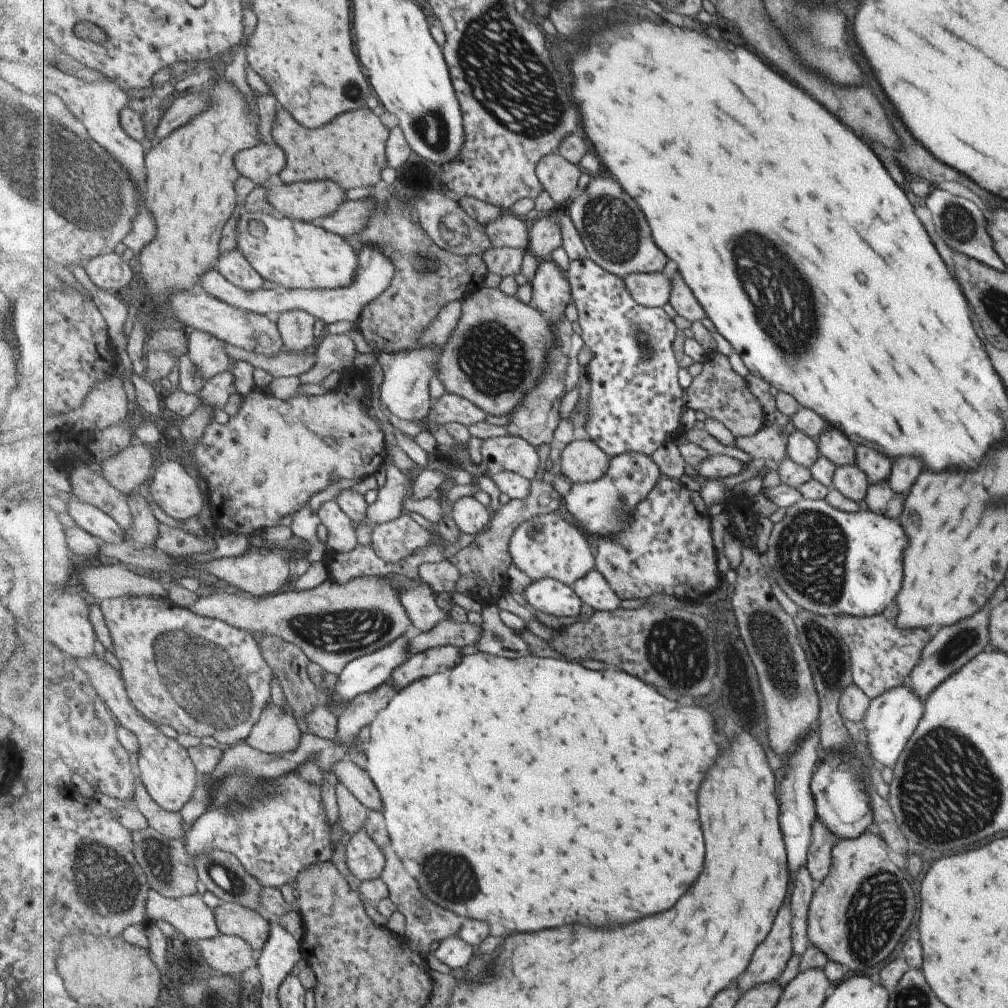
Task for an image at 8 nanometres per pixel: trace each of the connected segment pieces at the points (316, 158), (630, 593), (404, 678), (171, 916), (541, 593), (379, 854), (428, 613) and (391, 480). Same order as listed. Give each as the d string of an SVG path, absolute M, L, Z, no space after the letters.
M284 107L278 112L274 123L273 135L278 146L281 146L288 157L288 165L280 173L283 183L293 184L301 181L335 180L343 190L349 188L373 187L381 182L381 170L389 166L387 144L392 130L383 124L383 120L369 108L361 108L355 112L345 112L333 122L319 129L304 127Z
M662 476L652 493L635 508L627 530L613 533L609 538L599 538L596 569L605 575L622 601L647 599L657 592L665 592L691 603L700 603L703 598L719 590L723 579L711 531L709 510L699 491L689 490L681 481Z
M449 645L411 655L407 662L403 662L403 666L393 672L391 679L400 691L420 678L451 670L463 660L460 649L459 646Z
M152 889L146 906L149 922L169 922L188 942L205 941L221 934L215 910L203 902L201 895L171 899Z
M541 578L532 581L524 594L529 604L540 612L559 616L574 616L577 618L583 608L583 600L580 595L554 578Z
M361 828L351 836L346 845L346 864L360 881L379 878L385 872L387 858L381 846L369 836L367 828Z
M425 581L417 588L406 588L401 594L408 615L412 618L414 631L431 632L443 622L448 614L437 606L436 592Z
M387 457L384 460L384 470L386 472L386 483L378 491L377 499L371 503L368 513L361 522L354 522L353 526L374 526L385 522L393 521L401 516L403 502L411 499L412 483L408 476L403 474L397 466Z

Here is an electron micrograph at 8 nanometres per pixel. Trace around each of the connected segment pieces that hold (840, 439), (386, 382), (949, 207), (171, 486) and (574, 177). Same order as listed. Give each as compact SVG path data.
M826 427L816 442L818 454L827 458L833 466L841 467L854 464L853 442L849 442L837 428Z
M423 346L414 351L380 353L377 358L384 378L379 386L381 405L386 413L395 414L403 420L421 421L428 417L429 408L434 400L429 396L429 382L437 376L437 366L441 362L444 348L441 346Z
M939 188L934 189L931 194L927 194L924 203L927 210L931 213L933 228L938 240L942 240L953 253L964 254L999 272L1005 269L1001 258L995 254L991 238L989 238L989 234L985 230L985 214L983 210L977 208L976 204L961 198L961 196L953 196L953 194L949 194L949 192Z
M167 460L159 466L147 494L169 516L177 521L197 517L210 500L201 494L196 480L178 460Z
M558 151L541 158L537 166L537 176L544 190L555 200L558 209L566 208L578 193L581 168L569 162L569 159Z

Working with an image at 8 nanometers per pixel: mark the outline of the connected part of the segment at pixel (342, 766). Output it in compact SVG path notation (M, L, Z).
M345 757L345 760L341 760L333 766L332 771L338 778L336 783L347 786L369 810L384 812L385 806L383 806L383 798L381 798L379 788L375 786L373 778L369 778L369 774L359 764L355 764Z

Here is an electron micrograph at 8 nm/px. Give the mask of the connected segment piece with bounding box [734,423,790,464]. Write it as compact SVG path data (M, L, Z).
M766 424L757 434L750 437L736 437L734 444L739 449L747 452L754 458L763 458L763 460L773 460L780 464L787 456L790 435L785 436L782 433L783 426L776 424Z

